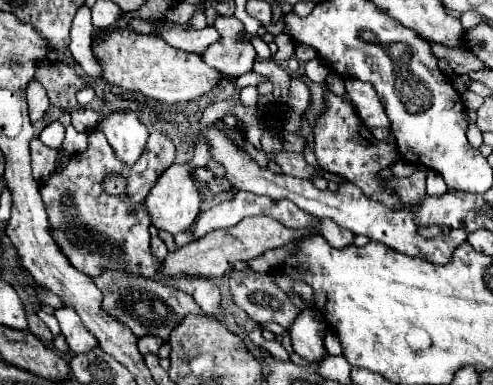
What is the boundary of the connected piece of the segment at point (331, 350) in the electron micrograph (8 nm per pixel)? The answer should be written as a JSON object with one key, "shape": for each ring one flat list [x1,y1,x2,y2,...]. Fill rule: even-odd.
{"shape":[[328,330,328,332,326,332,324,346,326,346,326,352,328,352,328,354,332,354,332,356,338,356,338,354,342,352,342,350,340,350,340,340,338,340,338,336,336,336,332,330]]}

